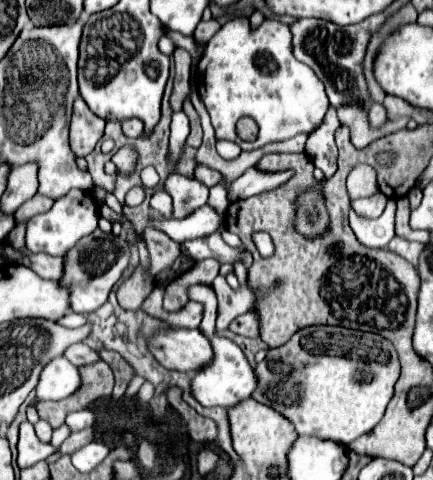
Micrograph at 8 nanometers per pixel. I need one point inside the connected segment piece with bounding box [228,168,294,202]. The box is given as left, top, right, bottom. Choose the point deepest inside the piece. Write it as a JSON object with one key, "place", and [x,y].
{"place":[253,181]}

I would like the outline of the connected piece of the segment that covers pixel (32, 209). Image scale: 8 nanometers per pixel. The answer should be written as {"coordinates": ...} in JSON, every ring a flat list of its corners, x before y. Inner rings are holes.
{"coordinates":[[36,194,36,196,32,196,28,202,24,202,16,210,16,214,14,214,16,216,16,222,26,222,28,218,32,218,32,216,36,216,40,212,48,212,52,208,52,204,54,204,52,198,46,198,42,194]]}

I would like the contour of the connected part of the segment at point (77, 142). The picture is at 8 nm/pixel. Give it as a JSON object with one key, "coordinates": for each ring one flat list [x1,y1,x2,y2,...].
{"coordinates":[[74,100,72,120,70,120,70,148,76,156,86,156,94,150,96,142,104,134,104,120,94,112,88,112,84,100]]}

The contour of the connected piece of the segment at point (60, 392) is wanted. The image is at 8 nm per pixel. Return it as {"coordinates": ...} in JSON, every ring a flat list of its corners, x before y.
{"coordinates":[[58,356,50,360,40,374,36,396,40,400,62,400,74,394,80,386,80,374,78,368,72,366,64,356]]}

